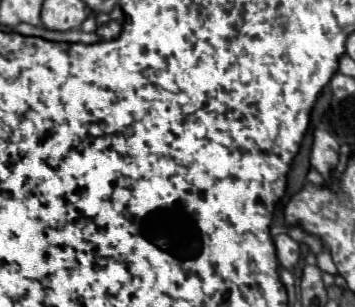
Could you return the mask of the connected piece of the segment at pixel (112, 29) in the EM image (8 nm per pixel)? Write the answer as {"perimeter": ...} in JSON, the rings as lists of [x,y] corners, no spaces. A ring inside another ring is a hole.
{"perimeter":[[[109,20],[107,24],[97,28],[97,36],[101,36],[103,40],[113,40],[119,36],[119,32],[121,32],[121,24],[115,20]]]}

